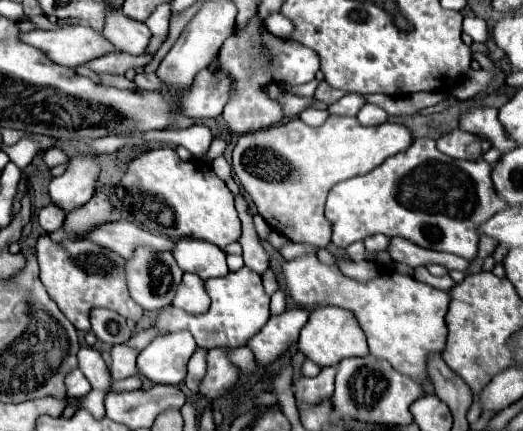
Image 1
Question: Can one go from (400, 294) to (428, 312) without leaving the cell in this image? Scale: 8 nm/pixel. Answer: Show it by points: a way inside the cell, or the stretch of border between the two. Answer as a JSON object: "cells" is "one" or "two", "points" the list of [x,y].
{"cells":"one","points":[[419,291]]}

